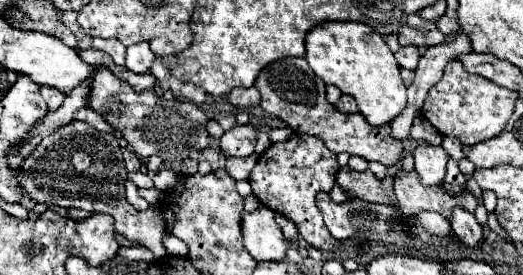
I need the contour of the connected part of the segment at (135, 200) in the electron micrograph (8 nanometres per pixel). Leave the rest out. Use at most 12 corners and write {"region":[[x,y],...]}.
{"region":[[127,180],[127,200],[135,210],[143,212],[149,202],[137,194],[137,186]]}

